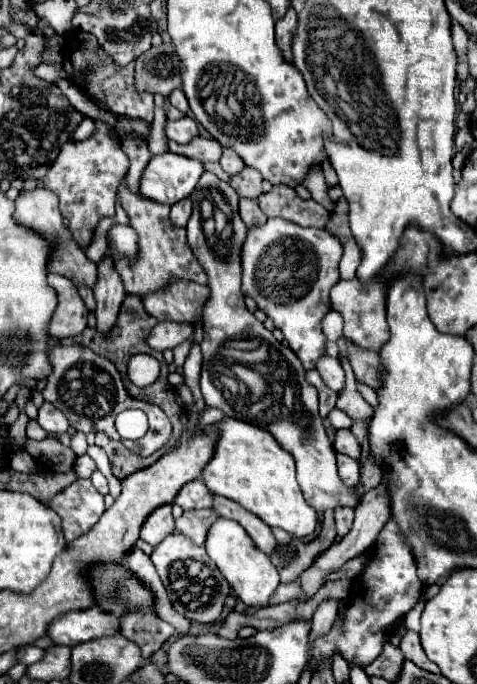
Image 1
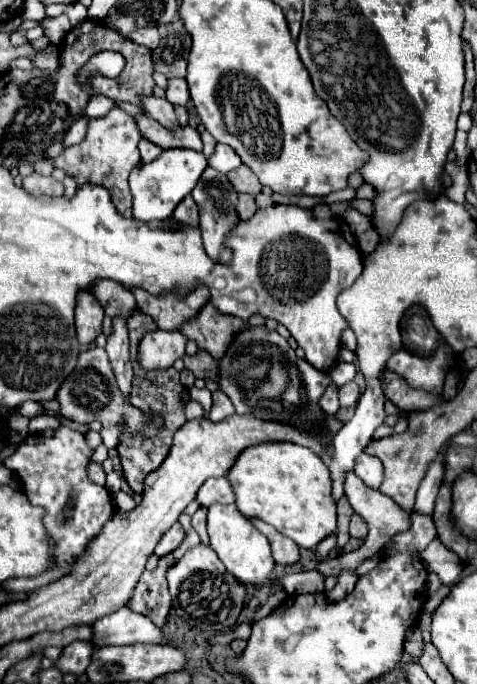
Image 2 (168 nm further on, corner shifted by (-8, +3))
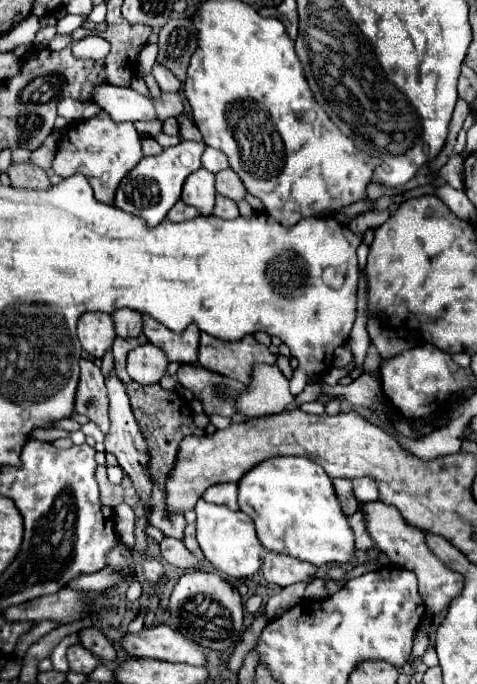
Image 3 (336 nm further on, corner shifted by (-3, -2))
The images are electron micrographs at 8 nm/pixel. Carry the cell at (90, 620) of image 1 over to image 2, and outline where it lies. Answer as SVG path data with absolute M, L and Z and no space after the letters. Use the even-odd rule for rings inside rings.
M122 607L112 615L98 619L94 625L96 647L104 645L136 645L136 643L152 643L152 645L168 645L170 639L156 627L150 619L140 613L134 613L130 607Z

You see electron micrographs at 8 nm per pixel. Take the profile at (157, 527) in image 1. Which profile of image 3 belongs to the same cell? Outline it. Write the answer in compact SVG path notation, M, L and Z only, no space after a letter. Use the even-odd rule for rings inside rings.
M163 538L163 542L161 542L161 556L169 564L181 566L181 568L189 568L189 566L197 564L197 558L177 538Z

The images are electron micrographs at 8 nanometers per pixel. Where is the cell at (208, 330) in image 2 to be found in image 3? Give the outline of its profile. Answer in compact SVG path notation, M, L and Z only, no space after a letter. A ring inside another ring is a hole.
M201 332L197 358L199 366L235 378L243 384L247 384L247 372L251 372L251 364L255 364L255 360L275 364L275 356L269 352L269 348L259 344L251 334L229 342Z

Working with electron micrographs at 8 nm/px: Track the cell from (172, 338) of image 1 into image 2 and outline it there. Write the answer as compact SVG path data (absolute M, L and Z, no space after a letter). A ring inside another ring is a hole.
M152 331L146 333L138 345L138 363L144 371L164 371L172 363L184 357L186 337L176 331Z

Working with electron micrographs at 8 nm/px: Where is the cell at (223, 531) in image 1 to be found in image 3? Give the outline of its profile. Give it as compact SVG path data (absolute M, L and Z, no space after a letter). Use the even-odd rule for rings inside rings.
M199 500L195 506L197 512L197 542L205 554L205 558L213 564L213 568L231 578L249 578L261 568L261 550L255 524L251 516L237 514L225 506L215 506L205 500Z

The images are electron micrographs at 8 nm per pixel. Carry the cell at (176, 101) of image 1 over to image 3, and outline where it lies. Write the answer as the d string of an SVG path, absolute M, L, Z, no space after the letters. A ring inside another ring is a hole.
M155 62L155 66L153 66L153 78L157 80L161 92L179 92L179 90L181 90L181 82L179 82L167 68L163 68L163 66L157 64L157 62Z

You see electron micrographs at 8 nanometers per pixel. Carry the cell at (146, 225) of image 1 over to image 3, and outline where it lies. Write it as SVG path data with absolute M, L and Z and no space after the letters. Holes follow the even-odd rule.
M143 314L143 334L147 340L165 350L169 362L197 364L197 346L199 346L199 328L189 324L181 334L165 328L161 322Z

